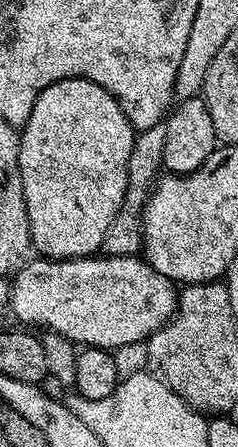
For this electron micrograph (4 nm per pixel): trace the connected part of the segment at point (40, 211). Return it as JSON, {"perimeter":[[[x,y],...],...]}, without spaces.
{"perimeter":[[[60,79],[47,89],[39,93],[35,105],[31,109],[31,117],[20,128],[21,148],[19,149],[19,173],[23,181],[23,197],[27,205],[27,217],[29,218],[29,238],[32,246],[37,247],[42,256],[50,259],[84,259],[90,255],[98,254],[103,245],[103,233],[115,221],[115,213],[123,205],[123,197],[127,193],[127,161],[131,161],[131,149],[133,148],[133,136],[135,134],[133,126],[127,121],[119,101],[103,89],[103,85],[95,85],[95,81],[90,79]]]}

